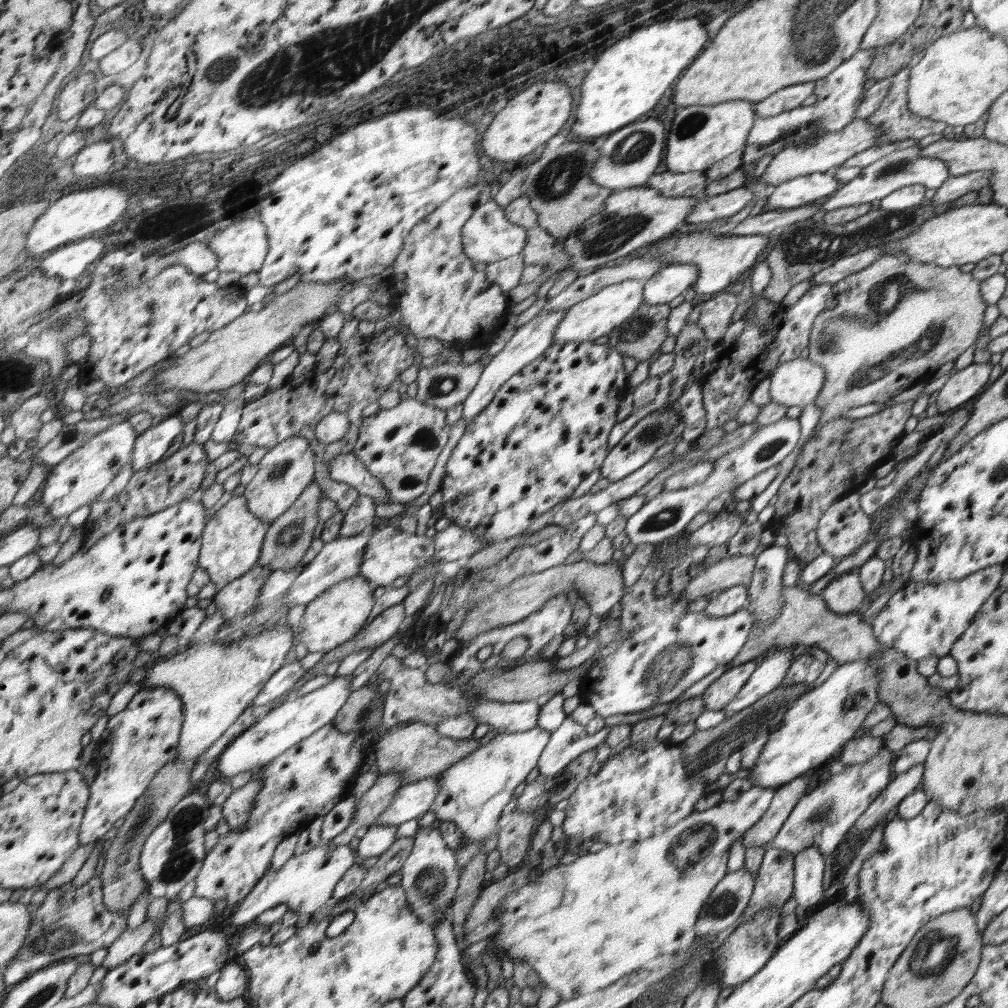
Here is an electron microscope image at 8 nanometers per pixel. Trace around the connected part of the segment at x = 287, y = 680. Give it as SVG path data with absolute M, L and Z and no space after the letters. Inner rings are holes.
M297 660L282 666L266 679L262 690L251 700L251 706L262 706L278 696L282 696L305 675L305 668Z

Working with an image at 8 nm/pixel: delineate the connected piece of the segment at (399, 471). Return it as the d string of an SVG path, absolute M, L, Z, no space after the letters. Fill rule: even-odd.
M405 396L396 407L380 409L377 414L363 420L358 430L353 453L364 463L368 472L375 476L388 491L390 504L410 503L424 494L430 470L450 436L445 409L431 404L424 405L422 400ZM422 480L422 482L404 482Z

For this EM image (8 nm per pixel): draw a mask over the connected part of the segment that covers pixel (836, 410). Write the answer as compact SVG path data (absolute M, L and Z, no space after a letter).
M900 253L899 255L882 255L874 264L855 272L850 276L842 279L837 284L830 286L831 303L825 307L820 314L816 315L814 324L812 324L809 334L808 352L809 359L814 364L820 364L824 370L827 370L827 384L820 392L815 406L821 408L821 417L817 422L817 426L813 433L806 441L812 440L814 435L833 418L838 418L841 412L851 407L862 406L864 404L872 404L872 402L881 402L886 399L910 389L912 386L921 382L922 377L926 373L934 371L946 362L956 361L958 356L962 354L978 337L978 332L983 325L983 317L987 305L982 299L980 292L981 282L975 280L969 273L961 272L958 267L940 267L934 264L912 263L908 259L908 255Z

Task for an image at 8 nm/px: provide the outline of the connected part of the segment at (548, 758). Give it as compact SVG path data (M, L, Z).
M567 716L562 725L552 732L550 742L540 756L537 773L540 776L546 776L548 780L554 778L574 758L578 758L592 748L598 748L603 735L604 732L598 732L590 736L586 733L584 725L572 721L572 718Z

